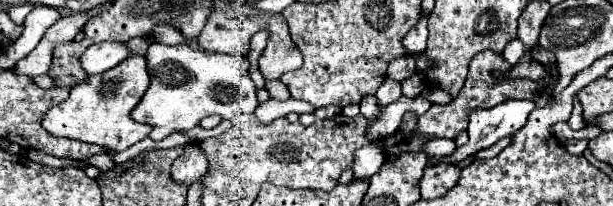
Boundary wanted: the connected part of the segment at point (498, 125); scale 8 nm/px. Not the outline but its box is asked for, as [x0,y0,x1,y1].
[429,100,535,164]

